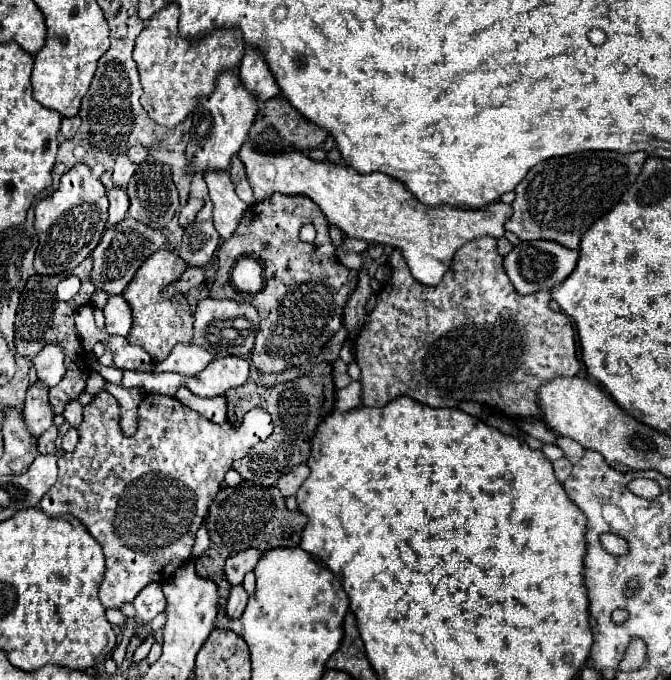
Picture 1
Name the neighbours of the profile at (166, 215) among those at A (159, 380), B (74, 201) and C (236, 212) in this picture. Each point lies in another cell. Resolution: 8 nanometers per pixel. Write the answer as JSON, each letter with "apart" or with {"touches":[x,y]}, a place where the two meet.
{"A":"apart","B":"apart","C":"apart"}

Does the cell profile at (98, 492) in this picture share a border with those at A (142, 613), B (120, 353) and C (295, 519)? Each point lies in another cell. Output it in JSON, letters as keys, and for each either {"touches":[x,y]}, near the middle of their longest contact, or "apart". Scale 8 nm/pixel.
{"A":{"touches":[144,587]},"B":"apart","C":{"touches":[211,502]}}

